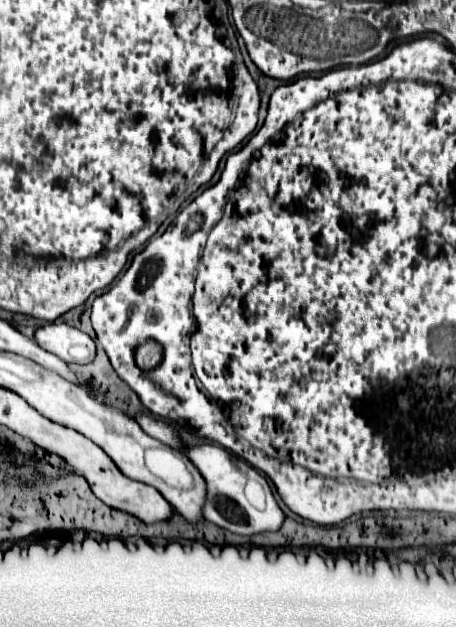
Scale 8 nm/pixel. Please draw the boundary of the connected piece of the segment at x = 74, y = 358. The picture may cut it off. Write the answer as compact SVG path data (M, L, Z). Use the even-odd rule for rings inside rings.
M69 324L41 326L35 332L35 340L41 348L53 352L69 364L89 364L97 356L93 338Z

